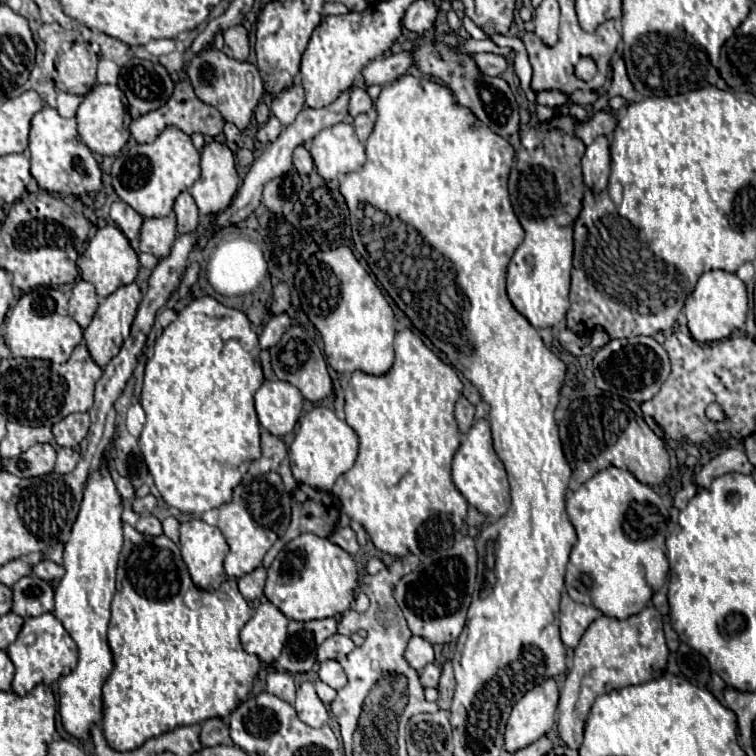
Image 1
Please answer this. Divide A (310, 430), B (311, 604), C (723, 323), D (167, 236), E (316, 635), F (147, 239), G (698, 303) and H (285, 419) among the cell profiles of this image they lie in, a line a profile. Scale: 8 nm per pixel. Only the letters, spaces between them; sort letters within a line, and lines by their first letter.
A
B
C G
D F
E
H

